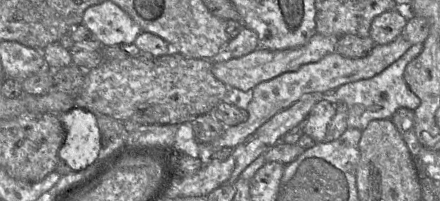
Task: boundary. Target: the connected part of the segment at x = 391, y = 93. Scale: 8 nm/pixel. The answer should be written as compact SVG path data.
M423 44L411 45L399 59L381 73L369 79L344 84L333 92L326 94L324 99L328 99L333 104L339 101L346 103L348 107L348 127L357 128L361 131L365 130L372 120L391 119L398 108L416 109L420 105L420 98L407 86L404 80L404 70L408 63L421 53L422 46Z

